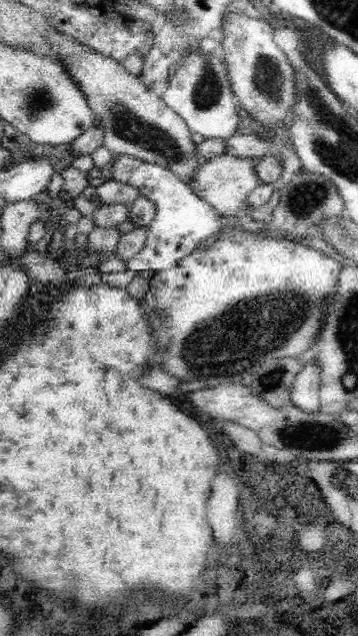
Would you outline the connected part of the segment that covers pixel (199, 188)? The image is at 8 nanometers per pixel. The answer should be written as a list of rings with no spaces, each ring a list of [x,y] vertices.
[[[221,154],[211,161],[206,161],[197,167],[191,179],[187,179],[187,185],[195,192],[197,198],[205,201],[211,206],[223,220],[229,216],[245,217],[246,212],[242,206],[245,205],[248,193],[251,193],[259,185],[257,174],[255,174],[255,163],[251,158],[235,158],[229,154]]]

